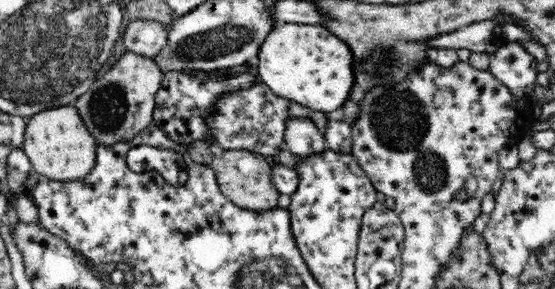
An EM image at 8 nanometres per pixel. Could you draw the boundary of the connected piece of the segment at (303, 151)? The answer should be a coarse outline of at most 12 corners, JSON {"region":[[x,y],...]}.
{"region":[[308,118],[285,122],[285,142],[297,159],[327,150]]}

